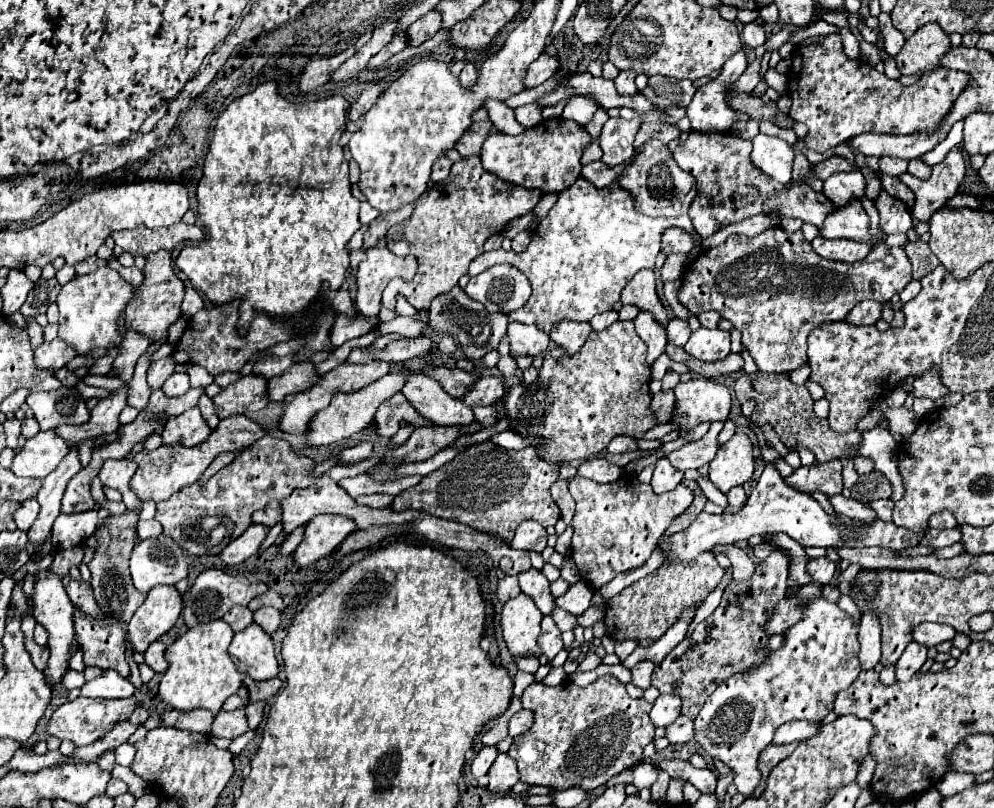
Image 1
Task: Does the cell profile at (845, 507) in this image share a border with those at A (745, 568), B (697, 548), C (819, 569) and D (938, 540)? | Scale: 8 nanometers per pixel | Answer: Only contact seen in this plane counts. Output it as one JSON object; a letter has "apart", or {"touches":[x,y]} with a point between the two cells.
{"A":"apart","B":{"touches":[854,518]},"C":"apart","D":"apart"}

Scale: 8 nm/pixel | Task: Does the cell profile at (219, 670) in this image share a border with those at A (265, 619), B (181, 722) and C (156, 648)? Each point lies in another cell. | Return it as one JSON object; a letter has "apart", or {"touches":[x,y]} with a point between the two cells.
{"A":"apart","B":{"touches":[193,709]},"C":{"touches":[166,659]}}

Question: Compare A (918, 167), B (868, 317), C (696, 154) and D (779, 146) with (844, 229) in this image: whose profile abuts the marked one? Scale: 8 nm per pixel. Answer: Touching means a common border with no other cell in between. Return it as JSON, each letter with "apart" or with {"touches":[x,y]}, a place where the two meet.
{"A":"apart","B":"apart","C":{"touches":[827,215]},"D":"apart"}

